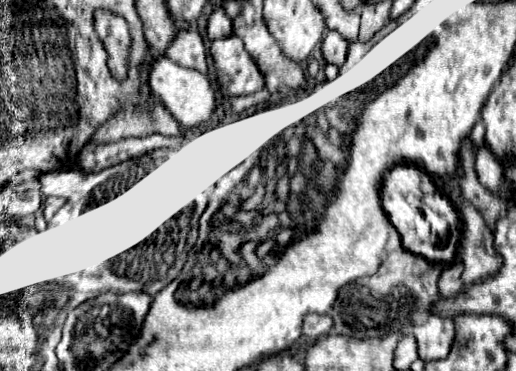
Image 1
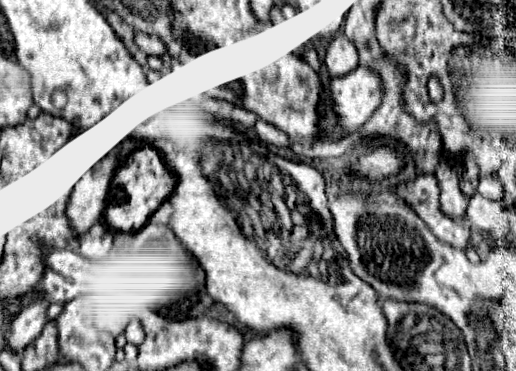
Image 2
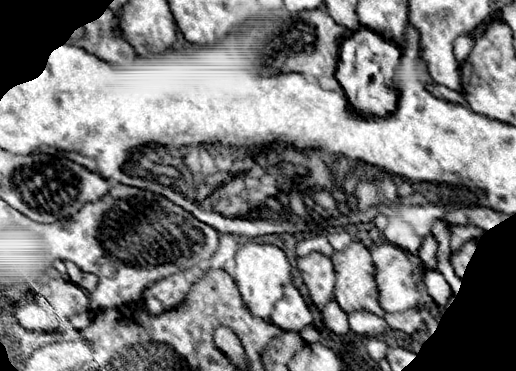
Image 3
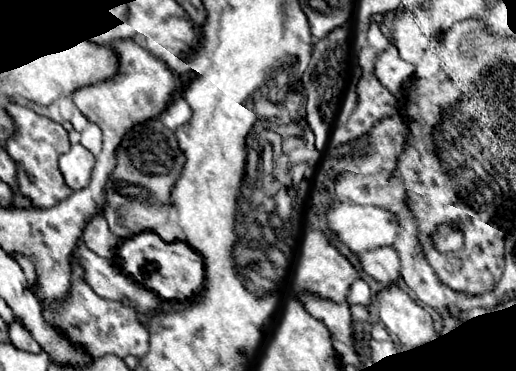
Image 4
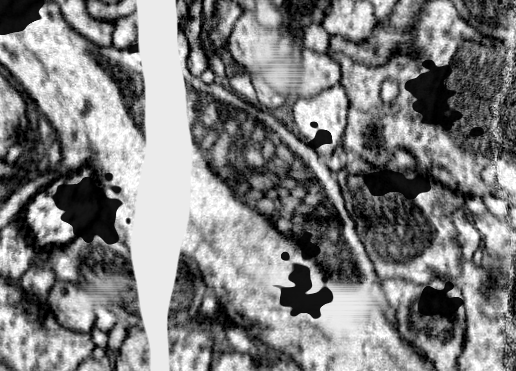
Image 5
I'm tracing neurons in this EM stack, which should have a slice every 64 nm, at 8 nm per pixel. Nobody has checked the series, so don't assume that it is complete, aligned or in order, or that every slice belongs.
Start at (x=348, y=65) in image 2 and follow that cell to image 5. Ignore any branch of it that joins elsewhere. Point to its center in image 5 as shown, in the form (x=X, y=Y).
(x=317, y=72)

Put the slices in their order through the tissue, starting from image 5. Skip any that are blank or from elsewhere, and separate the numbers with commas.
5, 3, 1, 4, 2

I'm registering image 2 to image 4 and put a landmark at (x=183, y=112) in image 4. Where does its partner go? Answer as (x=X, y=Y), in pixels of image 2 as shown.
(x=221, y=309)

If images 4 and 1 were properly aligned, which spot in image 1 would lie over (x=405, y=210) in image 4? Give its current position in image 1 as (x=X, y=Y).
(x=131, y=72)

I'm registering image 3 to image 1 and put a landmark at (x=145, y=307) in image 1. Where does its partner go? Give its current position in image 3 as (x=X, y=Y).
(x=94, y=180)

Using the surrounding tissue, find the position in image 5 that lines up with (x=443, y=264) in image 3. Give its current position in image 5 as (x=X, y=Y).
(x=182, y=5)

